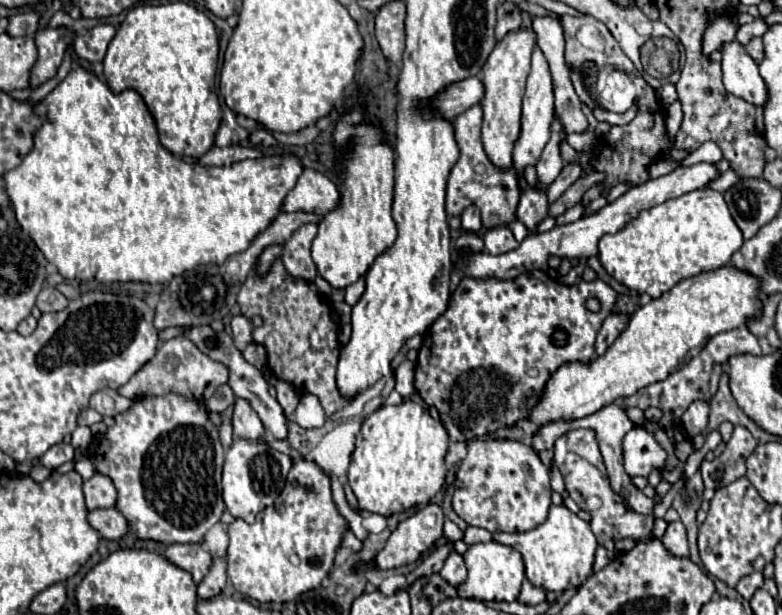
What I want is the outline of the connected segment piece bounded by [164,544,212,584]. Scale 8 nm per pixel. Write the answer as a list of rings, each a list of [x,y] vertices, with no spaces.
[[[170,544],[164,556],[178,568],[190,572],[196,584],[204,578],[212,562],[212,556],[200,544]]]

